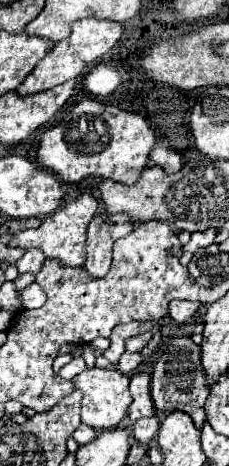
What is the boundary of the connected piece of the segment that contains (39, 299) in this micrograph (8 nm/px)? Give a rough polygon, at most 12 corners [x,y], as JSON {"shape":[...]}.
{"shape":[[36,282],[22,290],[24,308],[44,304],[44,290]]}

